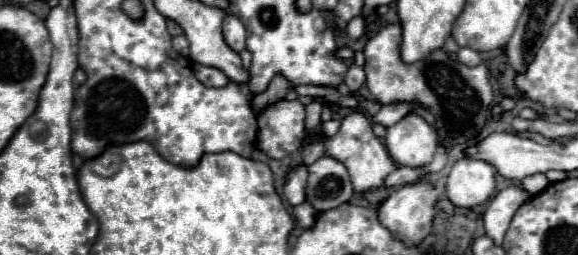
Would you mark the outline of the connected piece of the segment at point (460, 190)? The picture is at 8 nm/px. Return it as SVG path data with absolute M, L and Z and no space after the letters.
M460 159L446 181L446 197L462 209L474 209L494 193L494 167L476 159Z

